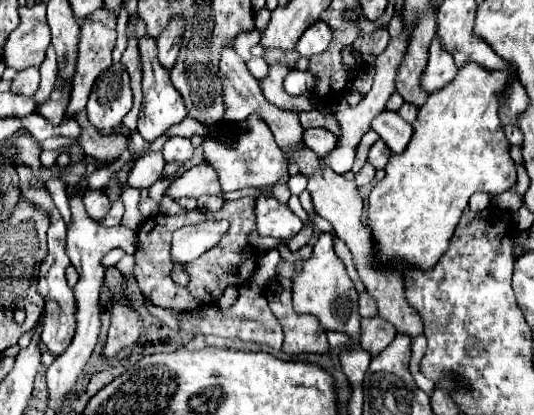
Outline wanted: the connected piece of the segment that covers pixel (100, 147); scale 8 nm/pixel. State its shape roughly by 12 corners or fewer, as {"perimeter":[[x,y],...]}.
{"perimeter":[[80,112],[84,152],[112,164],[128,150],[122,134],[102,136]]}

